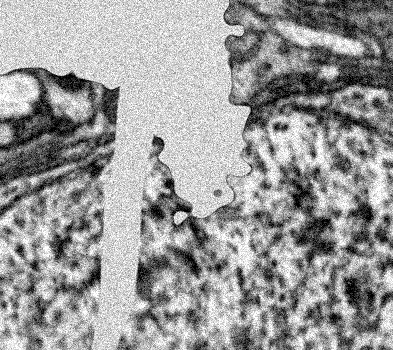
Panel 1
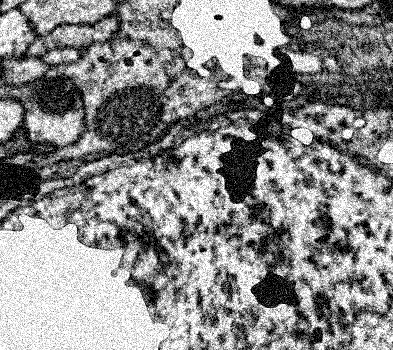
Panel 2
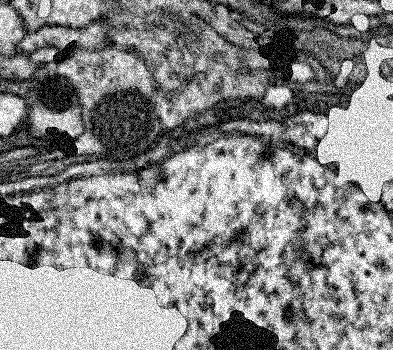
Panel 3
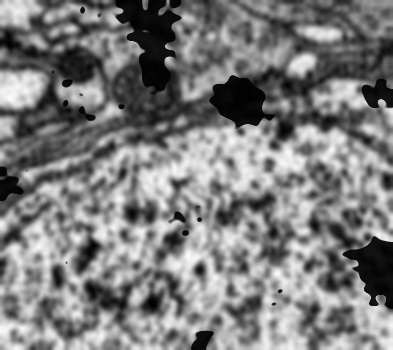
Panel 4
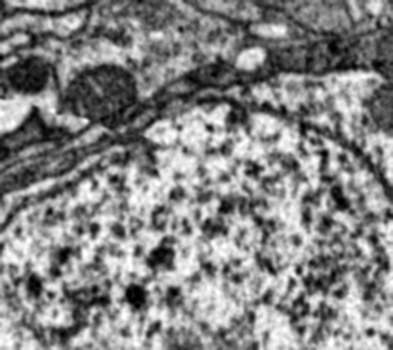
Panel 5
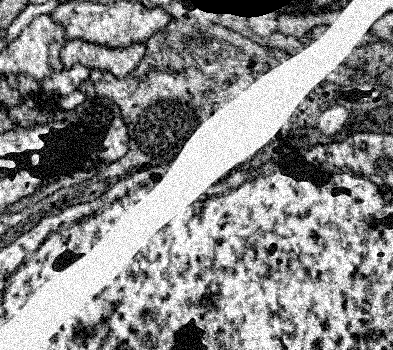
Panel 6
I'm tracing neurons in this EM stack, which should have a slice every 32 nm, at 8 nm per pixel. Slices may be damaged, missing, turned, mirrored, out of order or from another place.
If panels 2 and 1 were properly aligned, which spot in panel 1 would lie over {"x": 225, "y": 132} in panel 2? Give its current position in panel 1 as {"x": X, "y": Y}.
{"x": 276, "y": 121}

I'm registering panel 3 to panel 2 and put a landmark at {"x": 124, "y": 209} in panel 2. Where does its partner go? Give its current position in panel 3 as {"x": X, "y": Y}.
{"x": 101, "y": 219}

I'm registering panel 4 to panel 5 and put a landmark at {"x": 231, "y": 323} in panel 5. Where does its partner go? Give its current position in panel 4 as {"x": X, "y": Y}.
{"x": 231, "y": 312}

